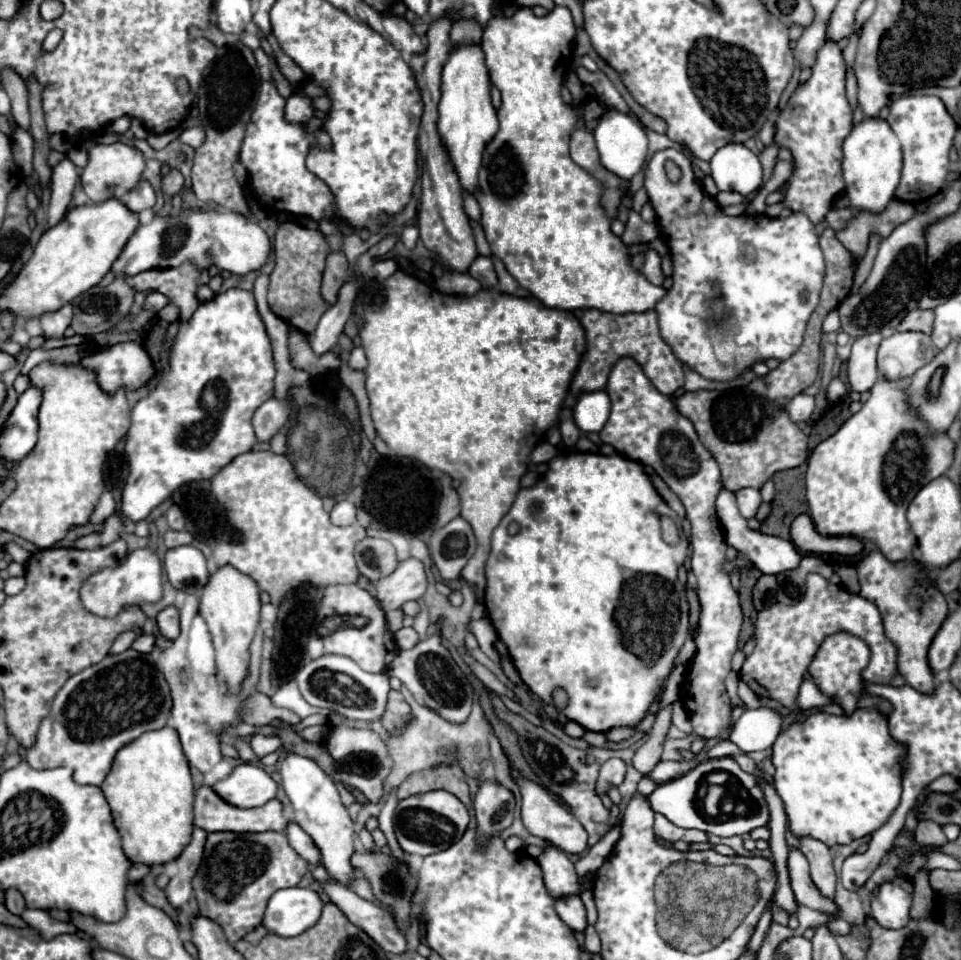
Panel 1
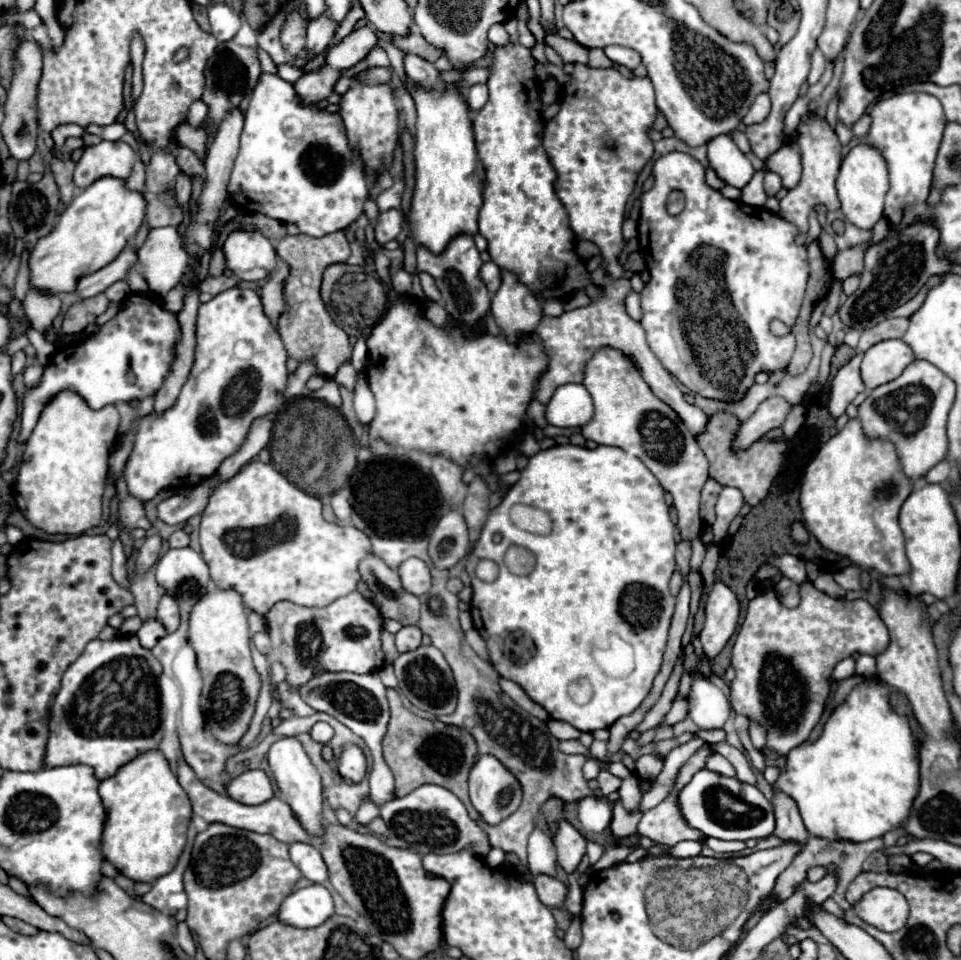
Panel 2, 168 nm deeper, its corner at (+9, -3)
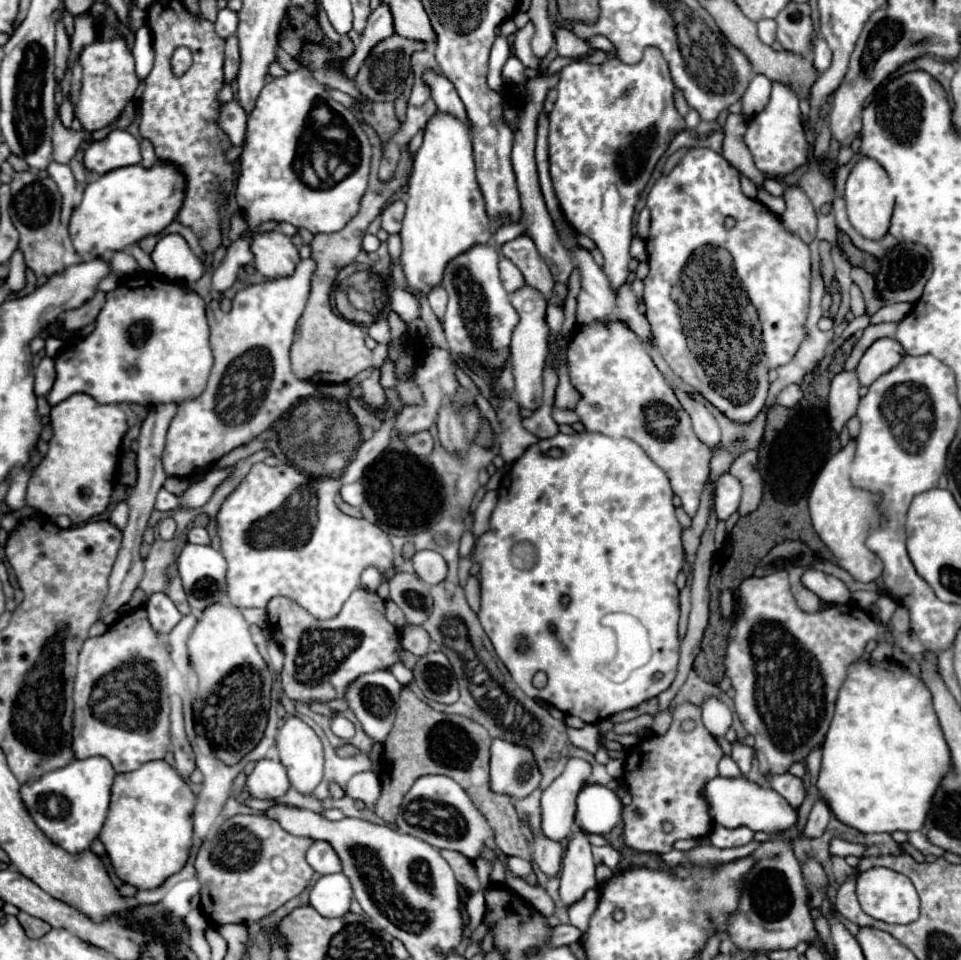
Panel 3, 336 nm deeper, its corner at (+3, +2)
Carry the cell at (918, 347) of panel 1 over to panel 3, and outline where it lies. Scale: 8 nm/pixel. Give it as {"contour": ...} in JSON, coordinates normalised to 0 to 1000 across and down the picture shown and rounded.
{"contour":[[[914,353],[895,374],[891,389],[897,401],[907,401],[916,391],[928,386],[943,372],[941,361],[932,353]]]}

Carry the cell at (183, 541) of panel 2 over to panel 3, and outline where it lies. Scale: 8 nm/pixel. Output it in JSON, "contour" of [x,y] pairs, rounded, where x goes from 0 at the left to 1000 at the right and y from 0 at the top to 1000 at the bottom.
{"contour":[[[200,549],[198,553],[196,553],[196,559],[194,559],[198,566],[210,566],[210,568],[216,568],[219,566],[219,559],[216,559],[216,555],[214,555],[214,551],[210,551],[210,549]]]}

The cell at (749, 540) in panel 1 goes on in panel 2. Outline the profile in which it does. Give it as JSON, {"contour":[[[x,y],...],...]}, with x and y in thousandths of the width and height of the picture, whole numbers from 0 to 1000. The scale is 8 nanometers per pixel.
{"contour":[[[816,577],[816,579],[803,581],[803,583],[801,583],[801,588],[803,588],[803,590],[807,590],[807,592],[818,600],[818,602],[826,604],[828,608],[837,608],[837,606],[841,606],[837,585],[835,585],[835,581],[830,581],[830,579]]]}

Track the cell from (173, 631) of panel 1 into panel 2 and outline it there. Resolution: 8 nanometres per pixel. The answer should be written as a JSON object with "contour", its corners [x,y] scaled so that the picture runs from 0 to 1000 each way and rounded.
{"contour":[[[169,621],[166,629],[164,629],[164,638],[162,644],[173,652],[175,658],[181,658],[187,652],[187,638],[185,638],[185,629],[179,621]]]}

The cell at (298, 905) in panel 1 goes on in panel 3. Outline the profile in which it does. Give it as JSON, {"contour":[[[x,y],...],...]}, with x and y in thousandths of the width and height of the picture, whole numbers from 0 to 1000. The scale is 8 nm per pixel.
{"contour":[[[358,909],[337,911],[323,926],[323,943],[337,955],[356,955],[362,951],[366,926]]]}

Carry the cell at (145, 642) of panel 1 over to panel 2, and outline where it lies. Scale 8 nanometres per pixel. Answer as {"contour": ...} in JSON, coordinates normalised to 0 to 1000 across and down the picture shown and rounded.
{"contour":[[[154,644],[148,648],[148,654],[144,656],[144,665],[146,665],[146,671],[150,675],[160,675],[162,669],[166,665],[171,665],[175,658],[171,654],[171,650],[164,646],[164,644]]]}

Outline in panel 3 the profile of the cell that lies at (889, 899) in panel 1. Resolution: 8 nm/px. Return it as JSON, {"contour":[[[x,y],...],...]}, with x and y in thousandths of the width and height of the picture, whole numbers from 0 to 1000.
{"contour":[[[909,903],[905,907],[895,909],[893,918],[891,918],[891,932],[893,932],[893,941],[895,941],[897,949],[914,959],[928,961],[928,964],[943,964],[943,961],[949,961],[955,957],[957,939],[955,939],[955,930],[951,926],[949,918],[943,911],[932,909],[928,905]]]}

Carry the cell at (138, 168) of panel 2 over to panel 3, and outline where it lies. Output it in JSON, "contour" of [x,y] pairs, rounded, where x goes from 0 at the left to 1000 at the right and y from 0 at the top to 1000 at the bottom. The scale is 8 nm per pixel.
{"contour":[[[148,145],[146,147],[146,153],[148,153],[148,174],[152,174],[152,176],[160,174],[164,170],[164,166],[162,166],[162,159],[160,159],[158,149],[154,149],[152,145]]]}

